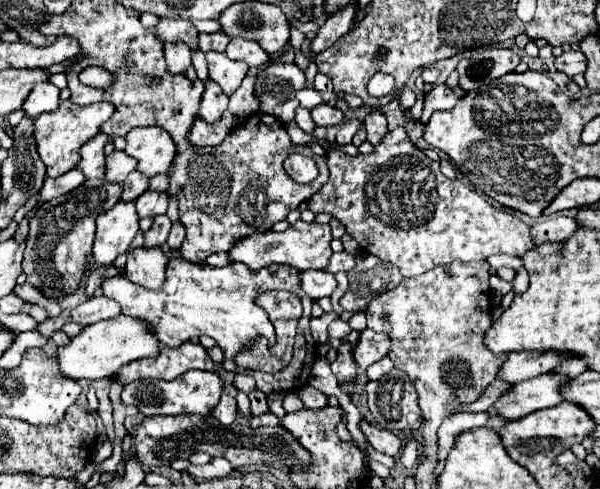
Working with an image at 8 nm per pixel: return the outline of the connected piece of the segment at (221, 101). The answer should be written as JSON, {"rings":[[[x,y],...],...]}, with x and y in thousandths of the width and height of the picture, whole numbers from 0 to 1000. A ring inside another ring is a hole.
{"rings":[[[347,160],[333,209],[333,241],[343,245],[347,254],[357,254],[367,245],[377,221],[380,221],[380,196],[370,188],[370,180],[363,180],[363,172],[357,172],[357,164]]]}

